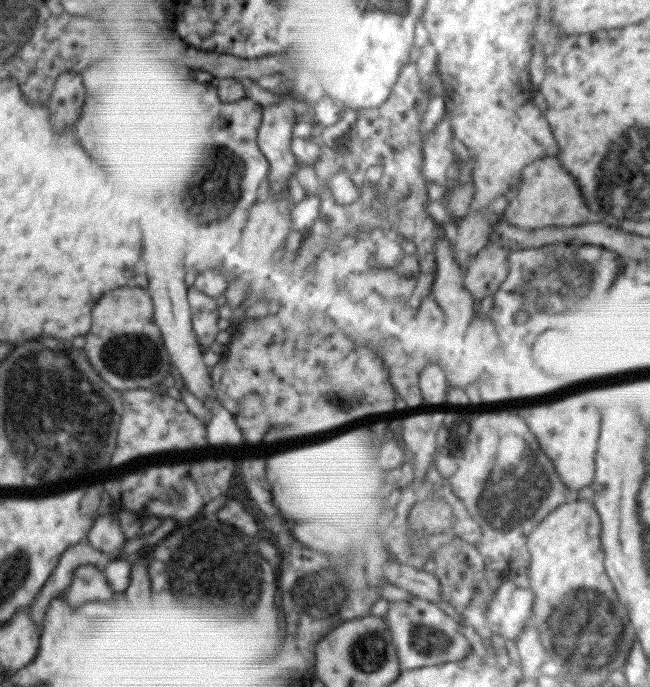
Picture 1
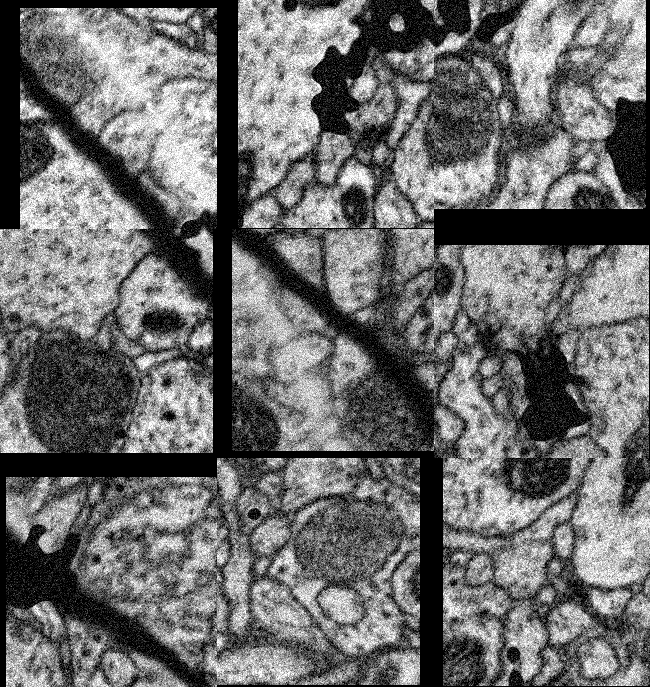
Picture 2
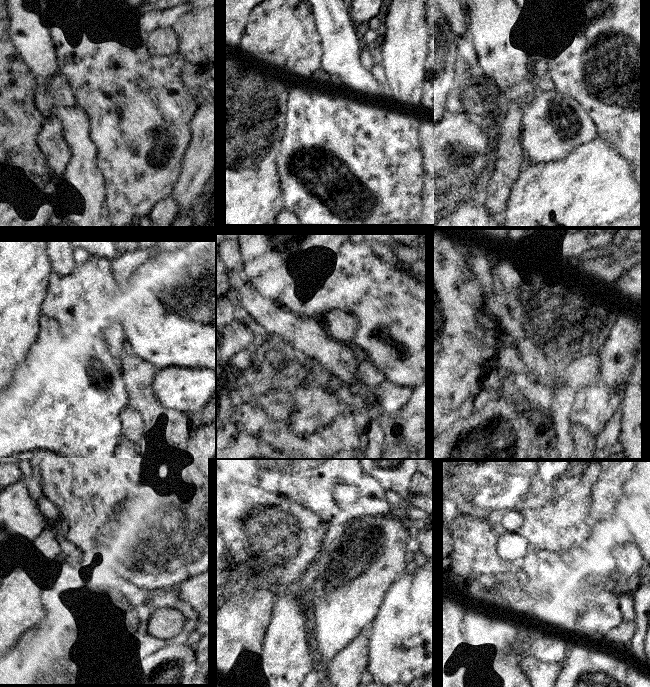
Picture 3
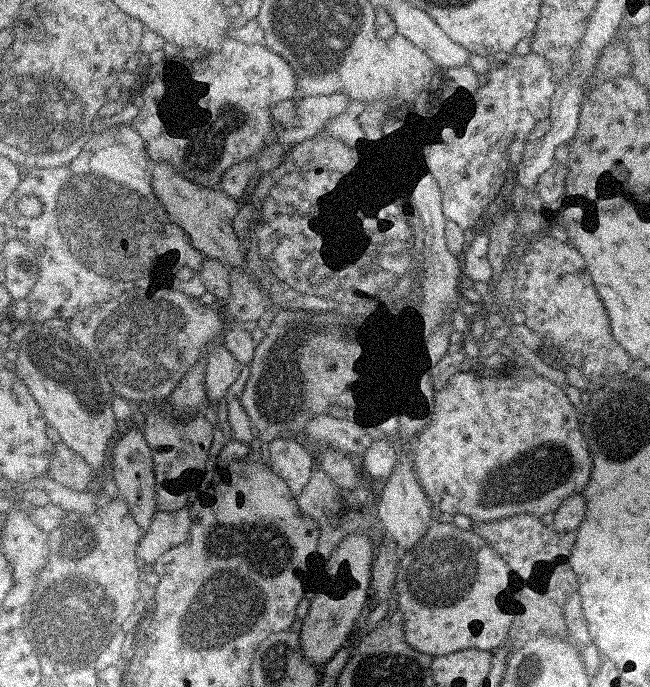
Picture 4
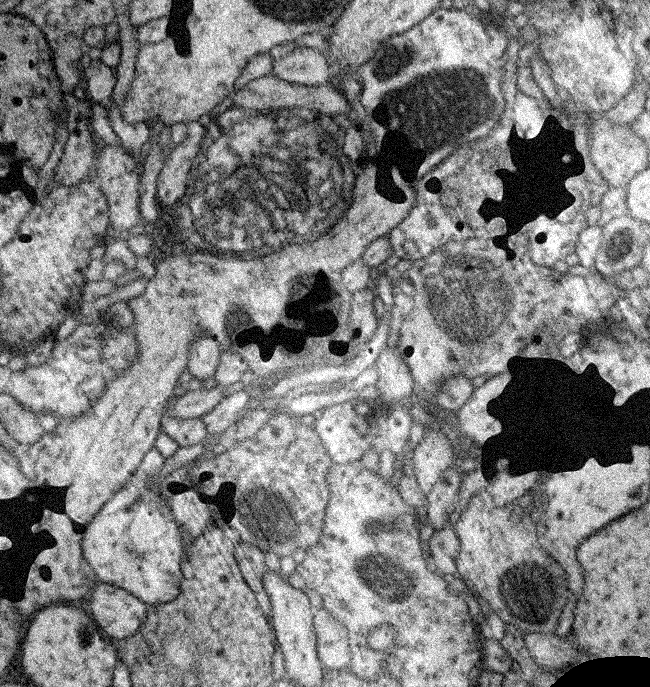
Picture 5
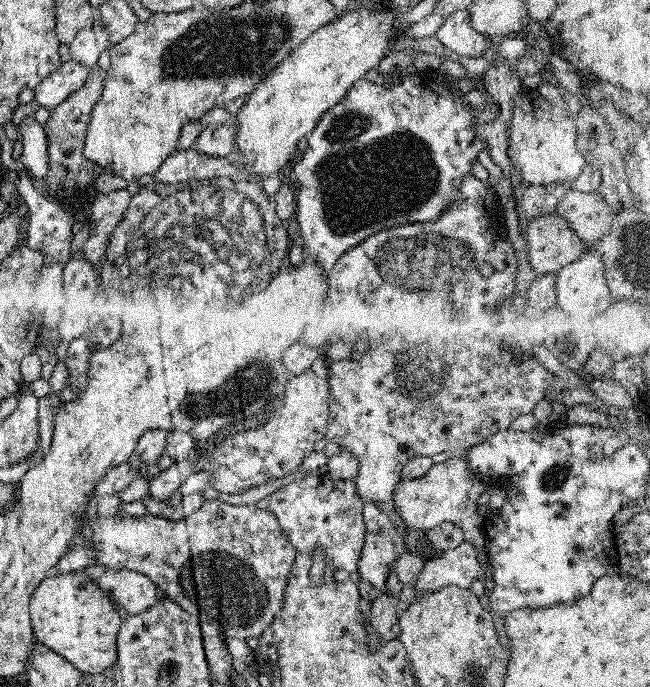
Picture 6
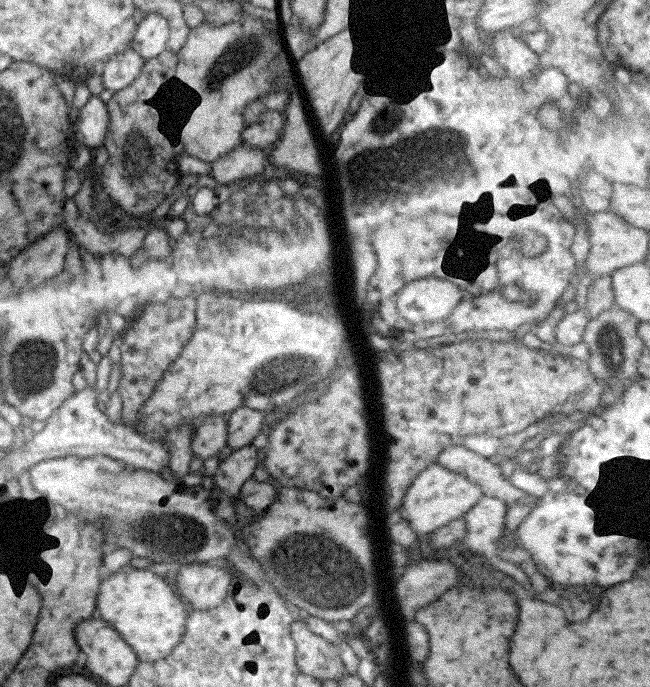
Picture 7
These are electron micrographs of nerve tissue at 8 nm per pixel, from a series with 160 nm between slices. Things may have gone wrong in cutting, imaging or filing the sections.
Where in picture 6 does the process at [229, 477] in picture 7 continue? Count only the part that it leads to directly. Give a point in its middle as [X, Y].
[165, 484]

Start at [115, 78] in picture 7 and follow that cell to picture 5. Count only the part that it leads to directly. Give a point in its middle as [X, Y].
[145, 6]

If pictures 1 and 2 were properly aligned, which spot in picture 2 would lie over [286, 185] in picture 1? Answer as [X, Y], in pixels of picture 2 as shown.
[541, 656]

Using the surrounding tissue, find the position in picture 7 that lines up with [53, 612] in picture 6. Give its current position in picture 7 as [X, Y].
[130, 589]

